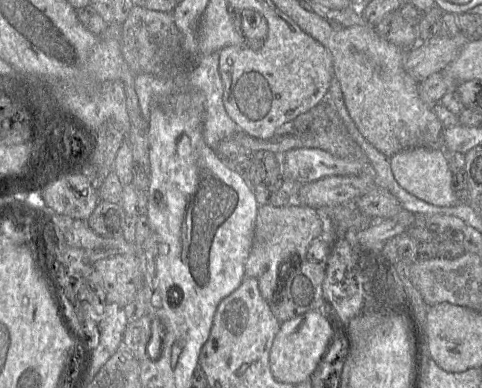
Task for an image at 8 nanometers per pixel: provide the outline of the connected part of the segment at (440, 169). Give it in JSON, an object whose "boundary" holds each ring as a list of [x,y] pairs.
{"boundary":[[[416,147],[403,150],[390,158],[391,170],[400,186],[415,197],[436,206],[448,207],[459,203],[452,189],[453,173],[450,171],[446,151],[442,147]]]}

